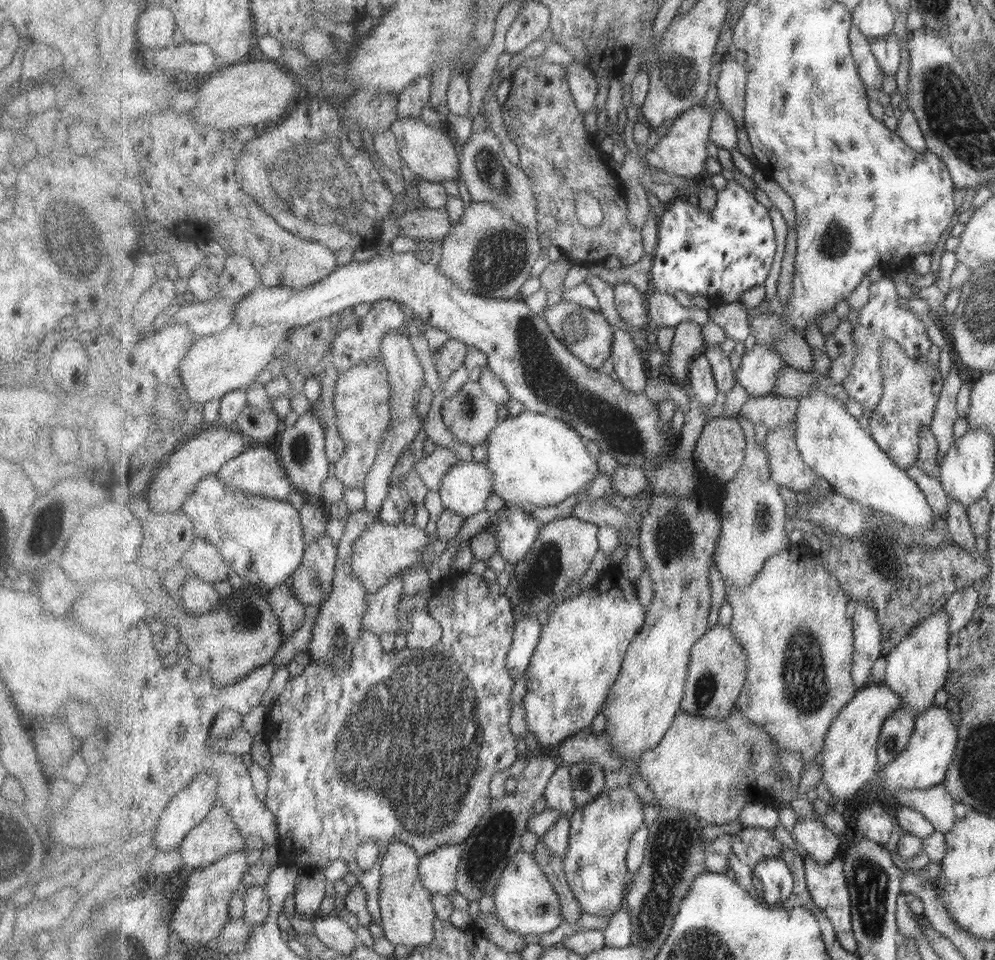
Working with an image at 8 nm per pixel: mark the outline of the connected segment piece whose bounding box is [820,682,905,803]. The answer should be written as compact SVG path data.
M885 682L867 684L858 689L855 697L843 708L839 717L831 724L826 745L821 752L823 782L831 793L831 803L850 800L869 780L876 778L878 767L878 744L883 724L891 714L905 707L905 701Z

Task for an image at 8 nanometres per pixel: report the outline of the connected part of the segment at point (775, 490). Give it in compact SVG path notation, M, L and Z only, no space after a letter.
M738 382L729 394L721 398L727 407L727 416L737 419L741 423L741 428L745 430L747 448L745 448L745 461L740 472L734 480L722 484L719 504L722 535L714 561L725 580L726 589L737 586L740 590L744 590L755 580L755 575L765 567L769 557L787 548L789 540L789 534L785 534L785 522L788 519L787 506L785 506L785 498L779 492L779 485L772 479L769 454L765 445L761 442L757 444L753 423L741 414L737 414L737 411L751 399L751 393Z

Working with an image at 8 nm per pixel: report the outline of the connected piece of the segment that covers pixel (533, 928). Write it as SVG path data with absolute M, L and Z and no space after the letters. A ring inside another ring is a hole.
M521 850L511 858L507 868L501 875L501 880L494 892L495 913L503 919L508 930L516 934L540 935L559 928L565 920L562 909L562 899L555 890L553 883L544 874L543 867L538 863L536 853Z

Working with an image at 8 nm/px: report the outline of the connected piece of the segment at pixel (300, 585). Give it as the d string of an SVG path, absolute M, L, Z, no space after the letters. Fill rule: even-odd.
M323 536L306 546L302 565L287 582L300 602L307 606L317 605L331 596L335 562L338 561L337 552L338 542L329 539L329 536Z

